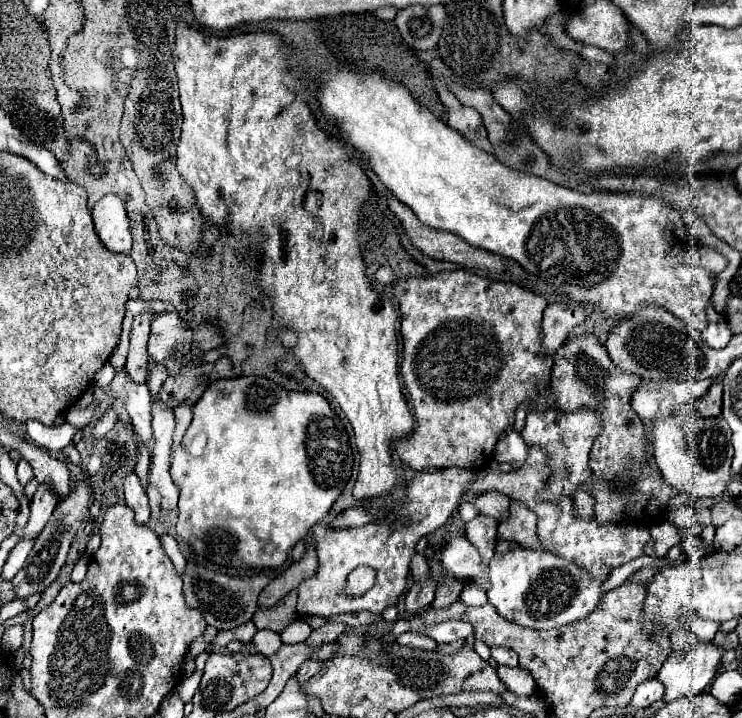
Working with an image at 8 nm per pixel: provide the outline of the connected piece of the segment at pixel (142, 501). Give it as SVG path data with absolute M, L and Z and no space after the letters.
M129 473L125 477L125 501L135 511L137 523L145 525L149 521L149 503L147 503L147 493L141 487L141 481L135 473Z

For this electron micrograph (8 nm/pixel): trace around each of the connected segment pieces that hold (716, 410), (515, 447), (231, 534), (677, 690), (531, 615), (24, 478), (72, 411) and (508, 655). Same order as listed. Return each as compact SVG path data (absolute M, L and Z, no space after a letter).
M713 383L711 391L707 391L707 397L697 403L697 409L699 409L701 417L717 417L717 415L721 415L721 393L723 393L721 385Z
M509 427L507 431L503 431L503 435L499 435L495 447L495 459L497 461L511 461L515 463L515 469L521 467L521 463L525 463L525 441L521 437L521 433L517 433L513 427Z
M247 375L247 377L233 377L233 379L217 379L213 381L201 399L193 407L193 421L189 429L185 431L181 443L173 449L173 461L171 461L171 477L179 485L179 517L177 517L177 533L183 537L183 541L195 551L195 553L205 553L211 561L217 565L231 565L231 567L251 567L251 569L275 569L281 567L287 561L289 551L297 541L303 541L307 531L319 523L331 505L337 501L341 495L343 487L349 481L351 467L353 467L353 455L349 447L349 437L347 431L337 417L337 413L331 409L327 399L315 391L299 393L299 391L287 391L279 387L277 383L257 377L257 375Z
M697 641L693 647L679 651L679 653L671 653L667 657L667 661L663 663L663 667L657 673L657 679L665 685L665 701L675 701L681 699L685 695L697 695L703 693L705 687L713 681L713 677L717 675L719 667L721 667L721 657L723 657L725 649L721 645L715 645L713 641Z
M515 547L507 553L495 553L487 565L491 587L487 591L489 603L509 621L529 629L553 629L583 619L597 607L601 599L601 581L585 575L581 567L555 559L549 551L533 551Z
M19 459L19 463L17 463L17 477L19 477L21 485L27 485L33 479L33 469L25 459Z
M93 405L87 407L87 409L69 407L69 411L65 413L65 421L71 423L71 425L75 425L75 427L85 427L85 425L89 425L89 421L93 419L93 413L95 413Z
M493 647L491 649L491 657L505 667L517 667L517 653L513 649L501 649L501 647Z

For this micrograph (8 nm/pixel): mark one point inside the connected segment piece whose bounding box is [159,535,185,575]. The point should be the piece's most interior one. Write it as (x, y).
(171, 547)

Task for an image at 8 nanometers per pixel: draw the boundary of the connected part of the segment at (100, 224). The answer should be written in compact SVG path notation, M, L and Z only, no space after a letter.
M105 195L93 207L93 221L99 239L115 253L131 251L131 229L123 199L117 195Z

